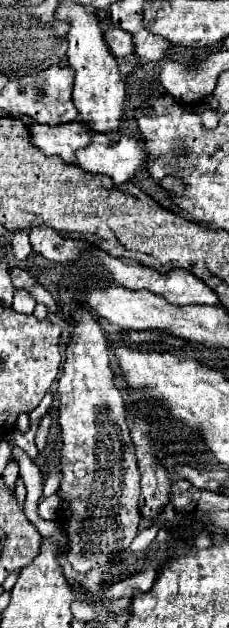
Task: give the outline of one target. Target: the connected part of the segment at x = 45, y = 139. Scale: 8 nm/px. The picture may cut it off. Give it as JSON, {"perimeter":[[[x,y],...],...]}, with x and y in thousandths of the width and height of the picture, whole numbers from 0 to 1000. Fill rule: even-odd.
{"perimeter":[[[170,194],[127,197],[135,226],[197,248],[258,248],[284,258],[328,258],[328,242],[397,226],[397,213],[354,194],[301,194],[258,201],[197,201]]]}

